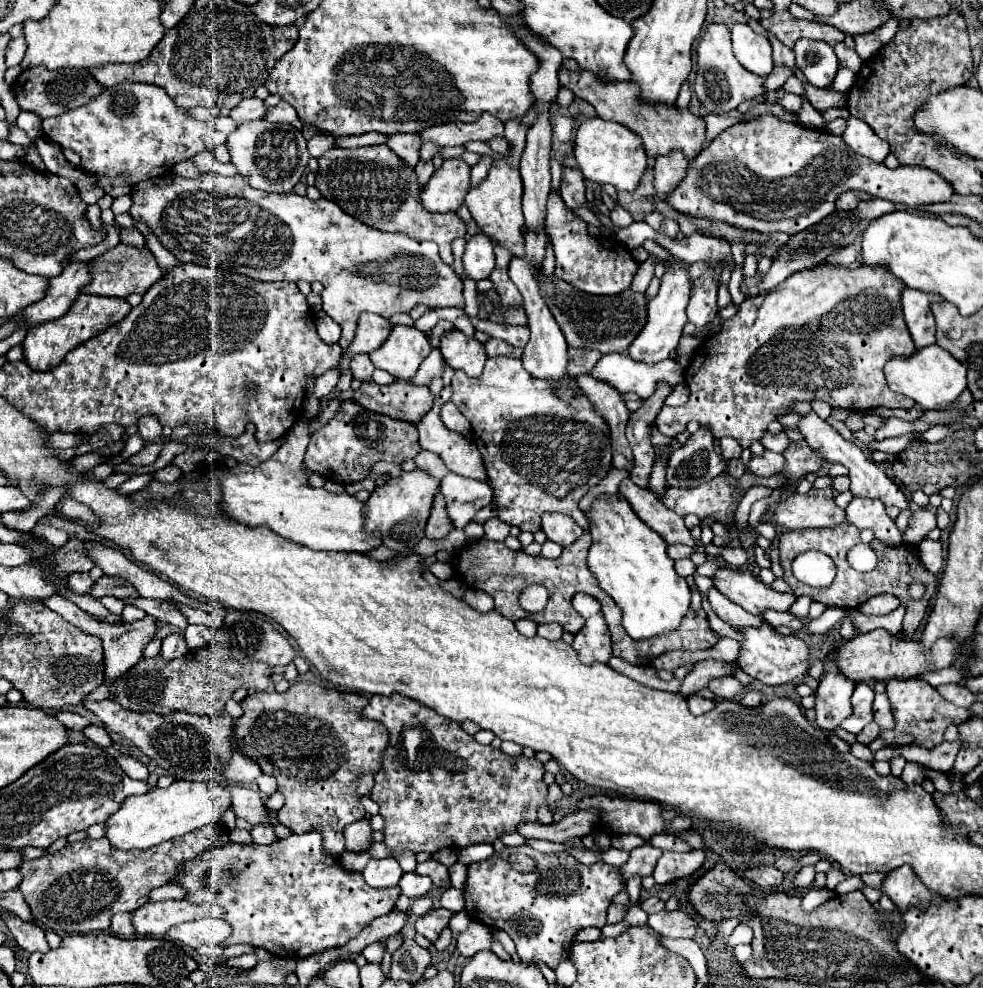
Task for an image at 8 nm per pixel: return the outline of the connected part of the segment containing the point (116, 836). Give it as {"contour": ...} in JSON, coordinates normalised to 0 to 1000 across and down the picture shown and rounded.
{"contour":[[[181,788],[169,799],[155,799],[149,805],[130,807],[124,819],[108,833],[108,847],[118,859],[151,859],[165,851],[185,847],[193,841],[220,833],[234,819],[236,807],[222,790],[187,790]]]}

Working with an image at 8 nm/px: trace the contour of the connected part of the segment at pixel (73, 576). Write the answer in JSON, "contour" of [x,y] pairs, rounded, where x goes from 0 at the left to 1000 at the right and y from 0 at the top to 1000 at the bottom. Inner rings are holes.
{"contour":[[[71,580],[69,592],[77,600],[92,600],[92,596],[96,594],[96,586],[90,580]]]}

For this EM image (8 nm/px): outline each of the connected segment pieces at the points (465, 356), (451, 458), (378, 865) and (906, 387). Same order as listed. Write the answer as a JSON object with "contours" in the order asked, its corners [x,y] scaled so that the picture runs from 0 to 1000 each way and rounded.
{"contours":[[[[464,333],[450,339],[448,357],[460,373],[470,373],[478,382],[486,382],[494,367],[492,349],[486,343],[474,341]]],[[[444,404],[439,416],[433,418],[431,424],[423,430],[427,436],[427,452],[448,461],[460,479],[496,489],[484,448],[478,442],[456,436],[448,424],[448,412],[450,410]]],[[[395,867],[395,869],[376,869],[376,873],[368,882],[372,894],[378,896],[378,898],[399,898],[399,896],[405,896],[409,884],[411,884],[409,878],[399,867]]],[[[956,349],[932,353],[926,361],[909,361],[899,369],[899,382],[909,398],[930,404],[938,414],[950,414],[952,410],[968,408],[983,394],[983,371],[973,365]]]]}

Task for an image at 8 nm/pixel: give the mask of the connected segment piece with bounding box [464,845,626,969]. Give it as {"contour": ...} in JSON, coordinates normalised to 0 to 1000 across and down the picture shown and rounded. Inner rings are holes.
{"contour":[[[537,855],[513,857],[498,869],[478,873],[472,896],[474,926],[490,932],[501,940],[515,942],[525,954],[531,973],[551,973],[566,981],[570,973],[580,969],[582,950],[592,938],[614,938],[616,920],[627,904],[635,900],[631,878],[606,871],[604,876],[588,876],[580,863],[547,863]],[[519,863],[535,863],[547,873],[543,884],[527,884],[517,876]],[[590,878],[590,880],[588,880]]]}

